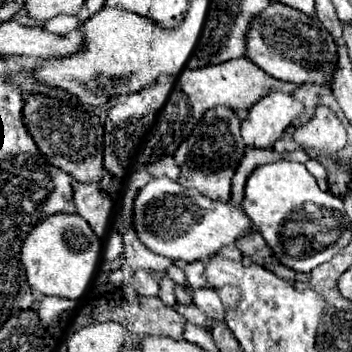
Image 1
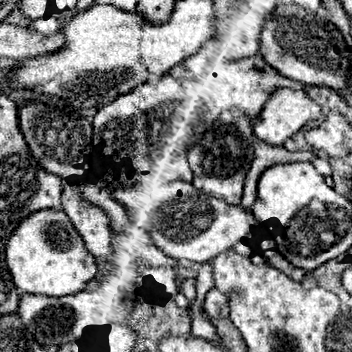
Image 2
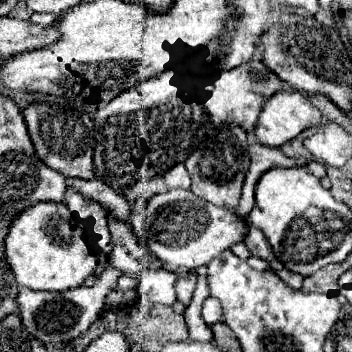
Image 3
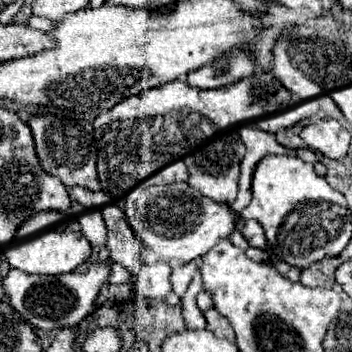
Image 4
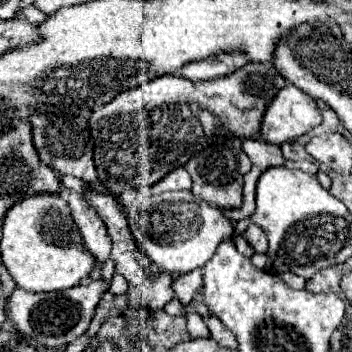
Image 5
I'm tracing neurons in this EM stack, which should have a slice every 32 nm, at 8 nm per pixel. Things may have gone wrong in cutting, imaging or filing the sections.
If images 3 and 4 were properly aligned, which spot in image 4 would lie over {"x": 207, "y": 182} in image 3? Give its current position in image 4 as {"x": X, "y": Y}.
{"x": 203, "y": 173}

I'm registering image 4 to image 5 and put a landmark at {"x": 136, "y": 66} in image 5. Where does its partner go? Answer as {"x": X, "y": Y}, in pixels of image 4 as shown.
{"x": 139, "y": 74}

